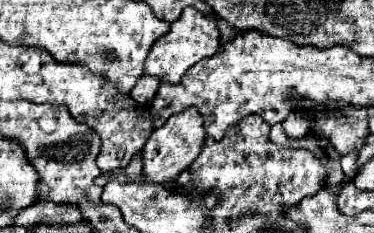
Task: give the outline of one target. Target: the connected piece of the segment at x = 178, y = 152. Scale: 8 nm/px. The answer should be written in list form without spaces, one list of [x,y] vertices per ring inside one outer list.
[[[186,109],[178,115],[172,115],[162,127],[152,131],[148,143],[142,149],[144,167],[142,167],[140,181],[162,185],[170,179],[176,179],[198,157],[200,147],[204,145],[204,139],[206,139],[206,133],[202,127],[202,115],[196,109]]]

